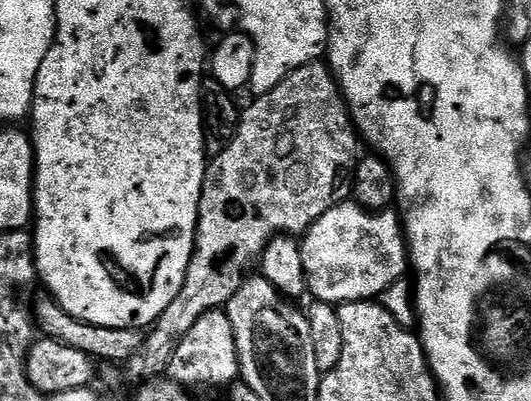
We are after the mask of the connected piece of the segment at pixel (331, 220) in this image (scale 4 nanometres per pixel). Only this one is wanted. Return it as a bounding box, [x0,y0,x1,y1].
[301,200,408,304]

